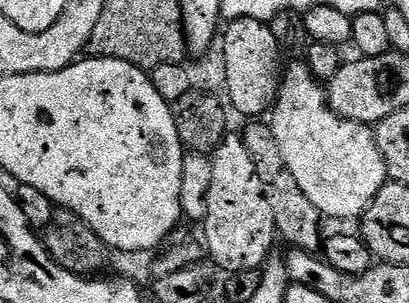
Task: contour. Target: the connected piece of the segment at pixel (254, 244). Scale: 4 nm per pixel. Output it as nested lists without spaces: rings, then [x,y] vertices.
[[[231,132],[210,159],[213,182],[209,184],[207,214],[201,223],[207,237],[206,253],[210,261],[227,274],[259,270],[272,257],[271,249],[277,243],[277,235],[273,208],[269,208],[269,200],[265,200],[261,176],[257,176],[257,168],[253,168],[253,156],[249,156],[249,148],[245,148],[242,137]]]

